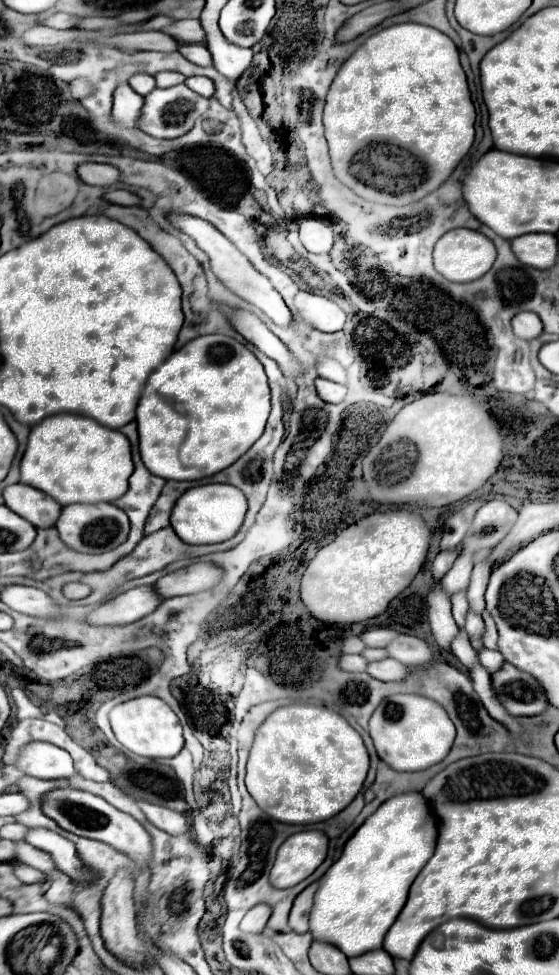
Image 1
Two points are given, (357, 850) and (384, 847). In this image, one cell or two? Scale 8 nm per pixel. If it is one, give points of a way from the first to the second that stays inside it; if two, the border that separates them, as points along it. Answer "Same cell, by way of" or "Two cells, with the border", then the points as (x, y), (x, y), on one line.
Same cell, by way of (371, 839)

